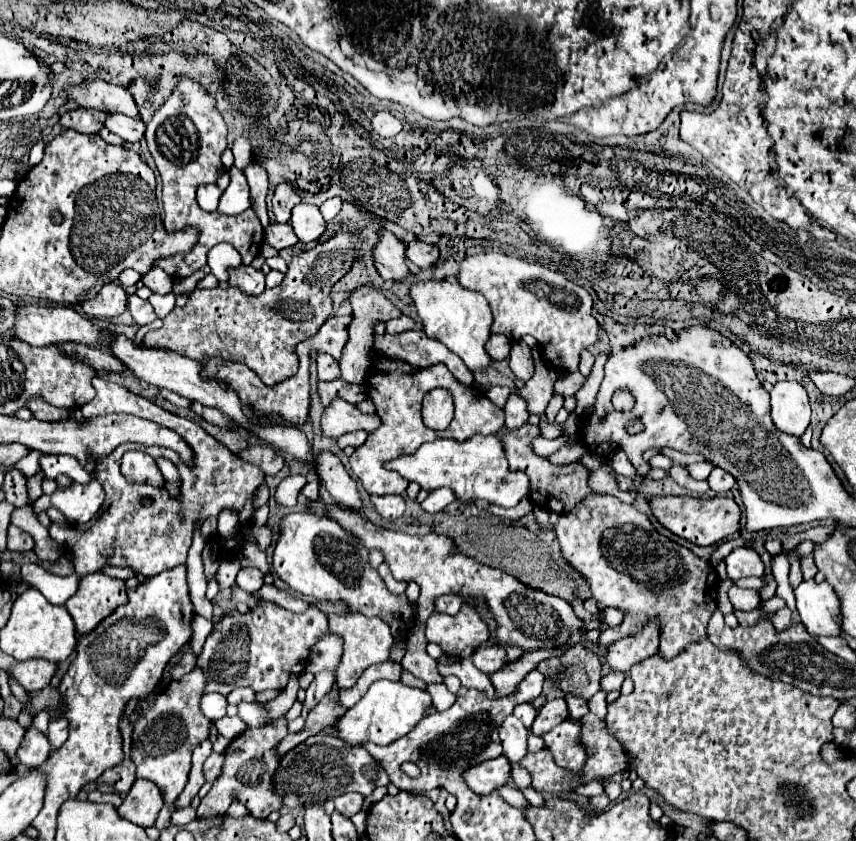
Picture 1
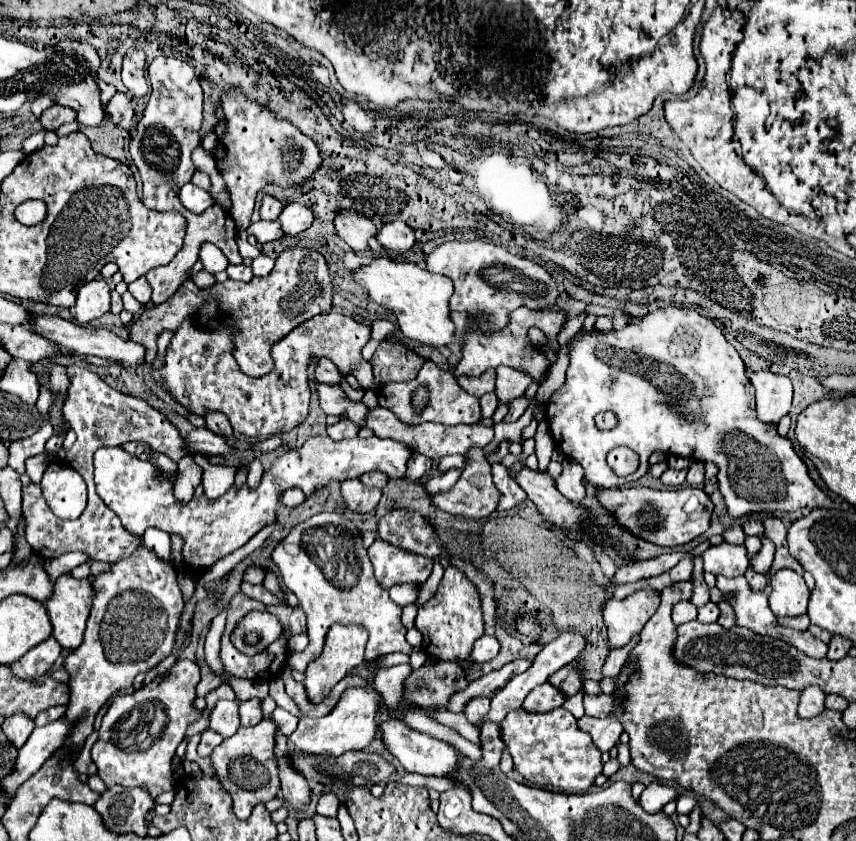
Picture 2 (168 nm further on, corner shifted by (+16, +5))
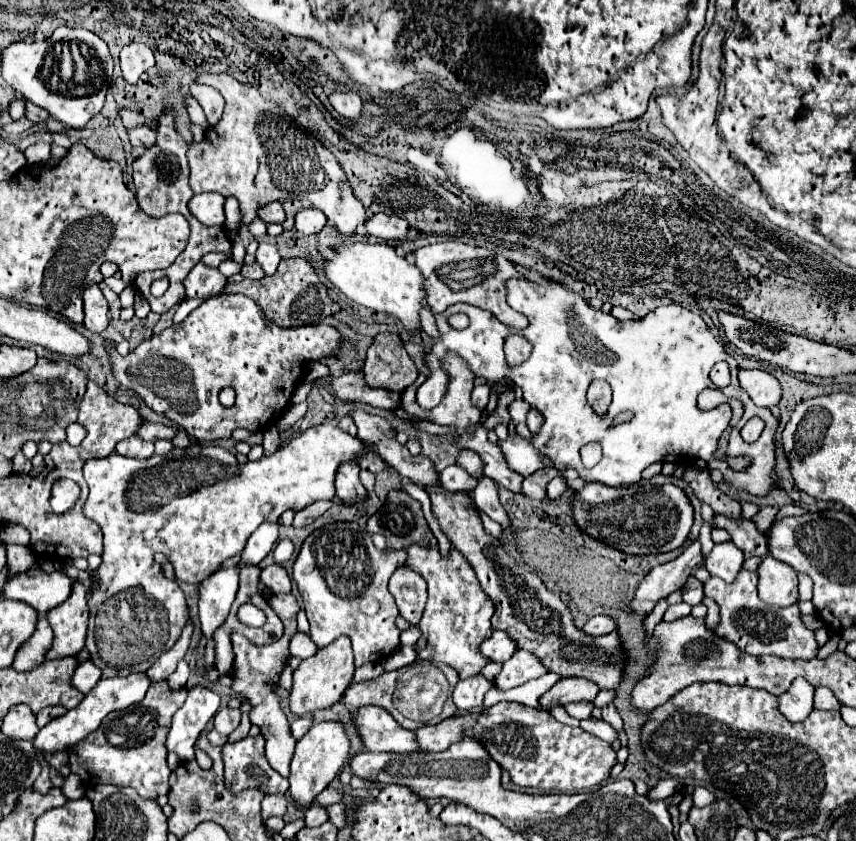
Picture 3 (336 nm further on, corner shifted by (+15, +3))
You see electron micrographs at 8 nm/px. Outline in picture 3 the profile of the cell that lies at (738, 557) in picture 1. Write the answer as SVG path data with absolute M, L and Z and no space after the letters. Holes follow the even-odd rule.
M733 541L715 545L707 557L707 571L715 577L721 577L725 583L733 583L741 567L743 567L743 553L735 547Z

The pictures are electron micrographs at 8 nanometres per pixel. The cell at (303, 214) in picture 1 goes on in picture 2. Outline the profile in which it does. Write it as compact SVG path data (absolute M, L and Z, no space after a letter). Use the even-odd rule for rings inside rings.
M290 203L280 213L280 223L286 235L298 235L306 231L312 225L312 221L314 221L312 211L300 203Z

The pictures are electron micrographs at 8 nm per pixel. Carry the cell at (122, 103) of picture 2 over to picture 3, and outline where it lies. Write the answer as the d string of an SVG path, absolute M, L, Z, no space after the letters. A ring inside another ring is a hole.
M145 123L129 129L129 141L135 149L145 149L155 143L155 131Z

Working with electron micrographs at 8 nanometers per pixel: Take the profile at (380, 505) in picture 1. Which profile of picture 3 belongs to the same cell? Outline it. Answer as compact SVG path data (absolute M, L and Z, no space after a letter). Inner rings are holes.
M351 463L339 467L337 479L335 479L335 489L337 489L337 497L351 505L363 503L369 495L367 489L359 481L359 467L351 465Z

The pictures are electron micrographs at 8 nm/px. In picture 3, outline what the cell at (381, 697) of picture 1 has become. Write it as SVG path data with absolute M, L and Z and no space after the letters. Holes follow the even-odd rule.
M321 721L311 725L311 729L297 741L295 755L291 761L289 793L299 807L309 807L315 795L319 795L337 777L339 769L347 763L349 751L351 751L351 741L347 735L347 727L341 721Z

